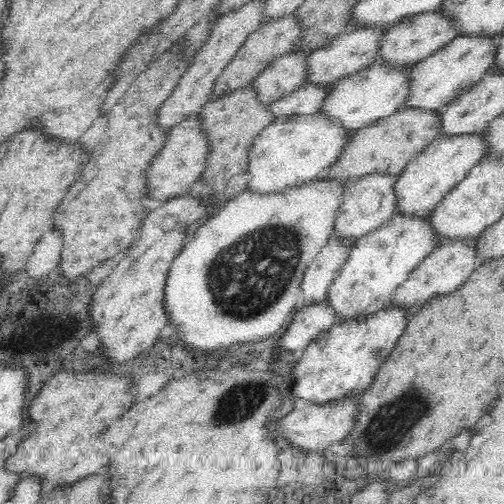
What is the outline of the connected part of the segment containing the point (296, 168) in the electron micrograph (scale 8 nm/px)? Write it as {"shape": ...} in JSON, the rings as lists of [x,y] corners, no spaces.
{"shape":[[[319,113],[278,118],[263,128],[249,146],[250,178],[246,186],[256,193],[277,193],[317,179],[338,158],[350,134]]]}

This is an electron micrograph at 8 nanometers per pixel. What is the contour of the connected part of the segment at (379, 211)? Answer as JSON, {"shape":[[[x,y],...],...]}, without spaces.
{"shape":[[[366,174],[343,185],[343,199],[335,212],[332,237],[339,238],[341,242],[355,242],[386,224],[396,214],[392,190],[395,178],[396,175],[390,174]]]}

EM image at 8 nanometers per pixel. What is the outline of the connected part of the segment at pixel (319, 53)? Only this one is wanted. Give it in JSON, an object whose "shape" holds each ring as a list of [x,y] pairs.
{"shape":[[[384,28],[354,29],[336,35],[330,42],[314,49],[308,56],[305,68],[305,84],[318,84],[331,86],[335,81],[346,78],[351,74],[360,72],[376,63],[379,40]]]}

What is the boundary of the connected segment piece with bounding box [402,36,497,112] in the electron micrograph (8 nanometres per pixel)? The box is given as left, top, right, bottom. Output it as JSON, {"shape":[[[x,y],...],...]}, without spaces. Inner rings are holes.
{"shape":[[[454,37],[446,46],[429,58],[410,68],[408,92],[402,106],[416,110],[440,111],[460,93],[474,86],[492,64],[497,38]]]}

